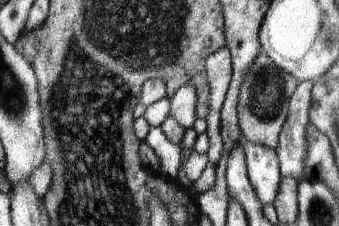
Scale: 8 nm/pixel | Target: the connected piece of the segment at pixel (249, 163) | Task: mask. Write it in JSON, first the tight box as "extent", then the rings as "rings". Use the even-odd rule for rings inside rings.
{"extent":[245,141,282,206],"rings":[[[245,141],[245,165],[256,200],[263,206],[274,205],[282,182],[276,152]]]}

